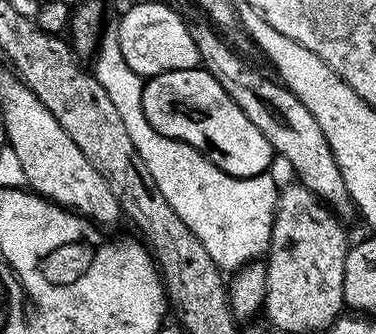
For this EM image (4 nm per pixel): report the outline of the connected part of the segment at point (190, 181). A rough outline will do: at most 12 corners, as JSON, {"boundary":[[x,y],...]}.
{"boundary":[[103,32],[92,72],[178,217],[221,270],[268,250],[271,172],[219,170],[158,133]]}

